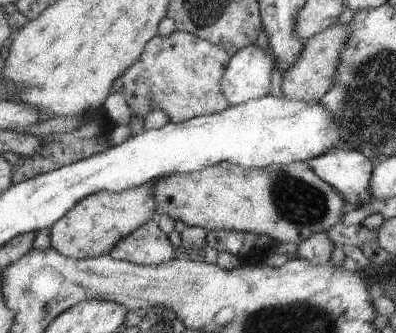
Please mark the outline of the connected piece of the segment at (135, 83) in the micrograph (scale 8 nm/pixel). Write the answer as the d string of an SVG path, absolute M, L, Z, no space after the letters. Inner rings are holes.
M174 31L164 38L157 35L148 42L139 60L115 81L111 92L121 93L130 108L131 116L144 118L149 111L160 109L167 114L169 123L180 123L193 117L224 111L230 106L230 102L223 96L222 85L219 84L229 62L230 56L221 47L192 34Z

